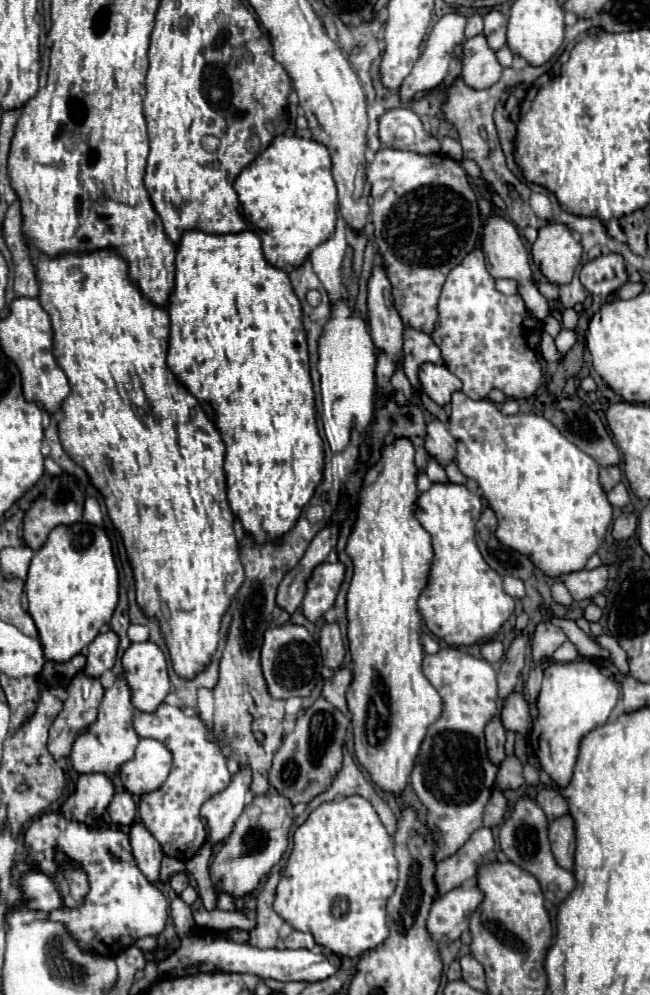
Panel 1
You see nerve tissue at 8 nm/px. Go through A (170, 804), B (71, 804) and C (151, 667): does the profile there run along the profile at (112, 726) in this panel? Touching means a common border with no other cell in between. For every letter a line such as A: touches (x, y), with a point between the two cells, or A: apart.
A: touches (134, 727)
B: touches (95, 771)
C: touches (131, 692)

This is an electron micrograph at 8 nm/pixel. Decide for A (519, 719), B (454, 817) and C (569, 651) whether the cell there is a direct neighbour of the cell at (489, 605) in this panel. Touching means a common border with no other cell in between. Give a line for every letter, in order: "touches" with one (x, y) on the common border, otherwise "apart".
A: apart
B: touches (453, 647)
C: apart

